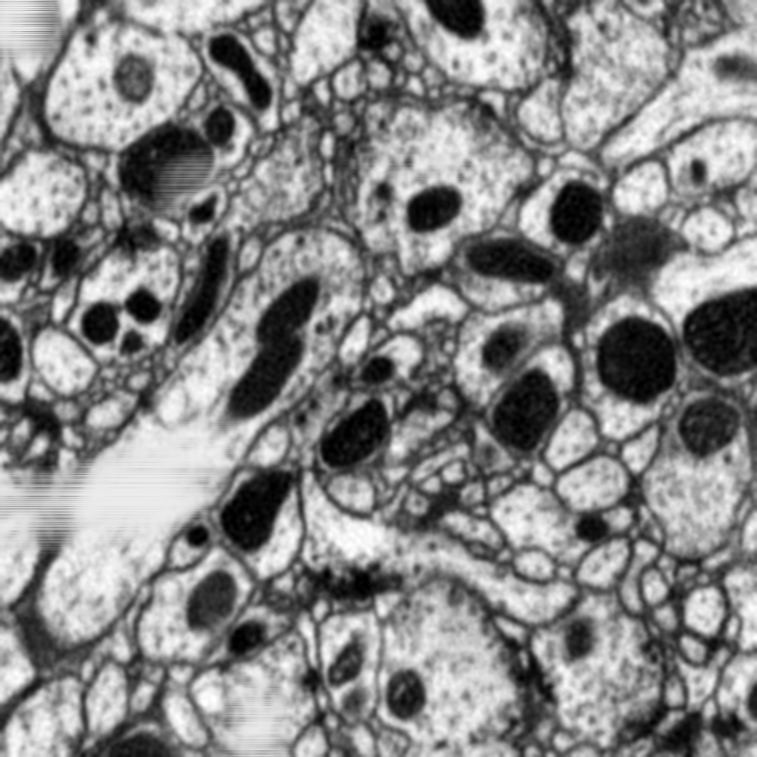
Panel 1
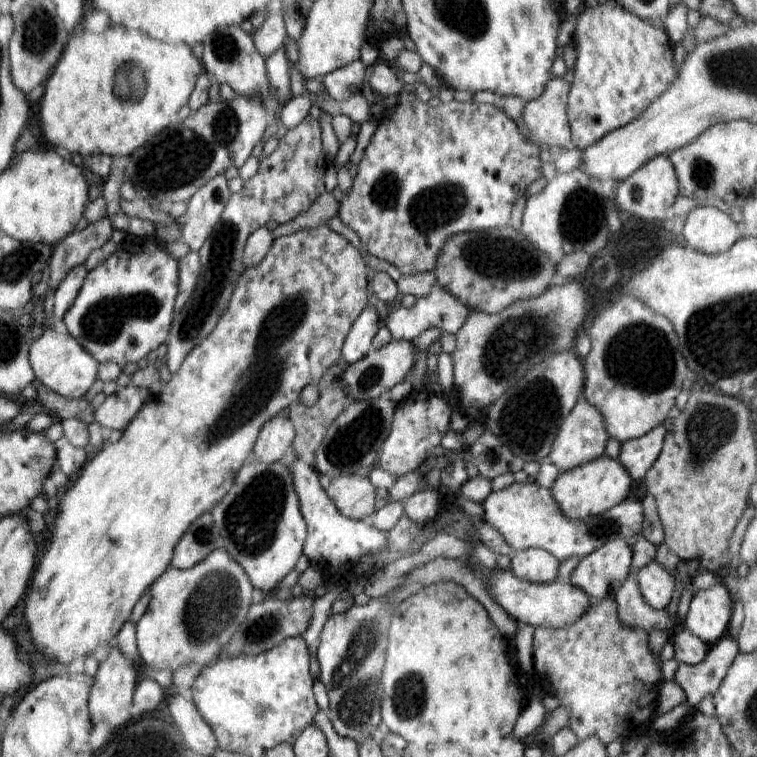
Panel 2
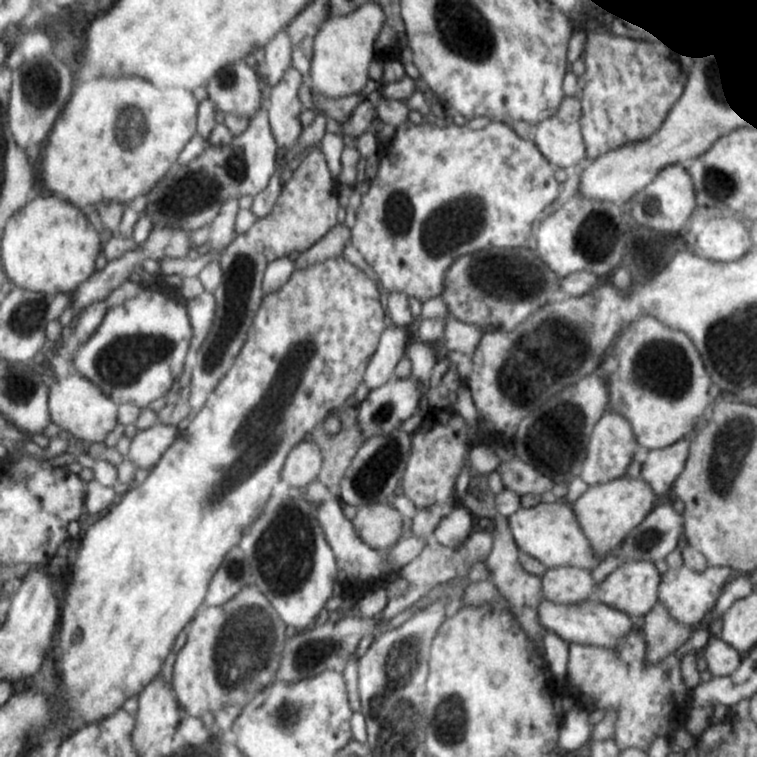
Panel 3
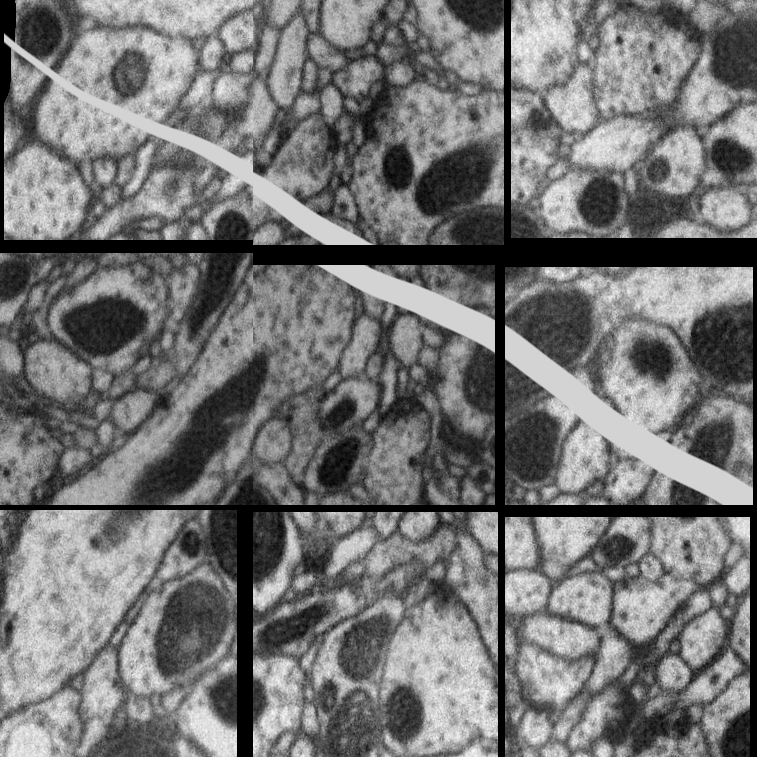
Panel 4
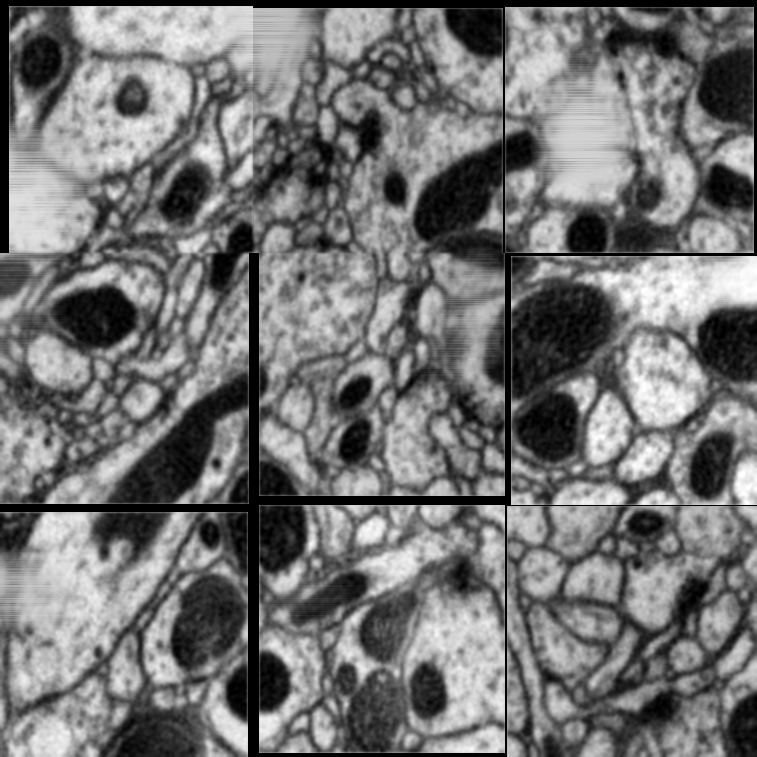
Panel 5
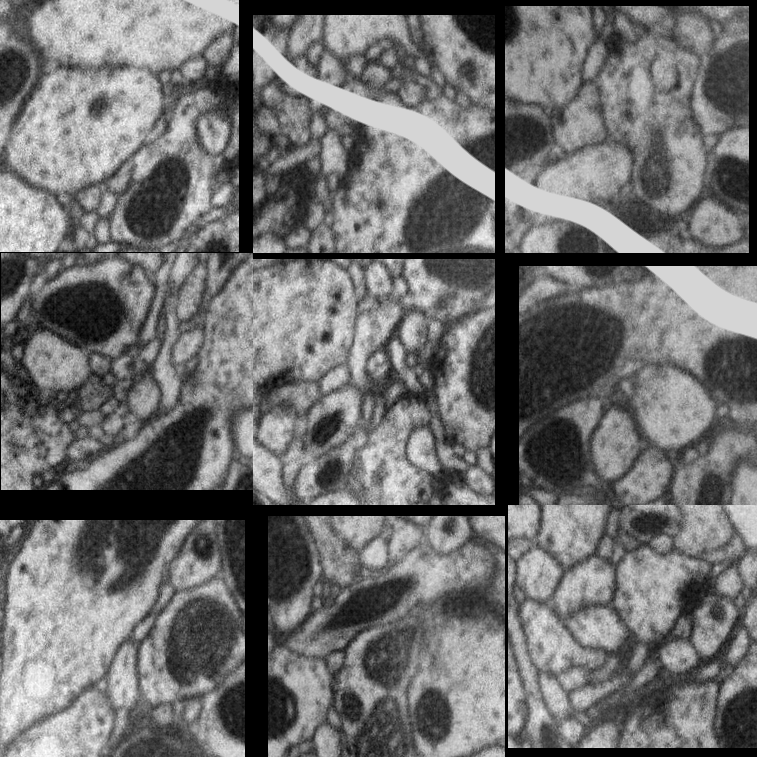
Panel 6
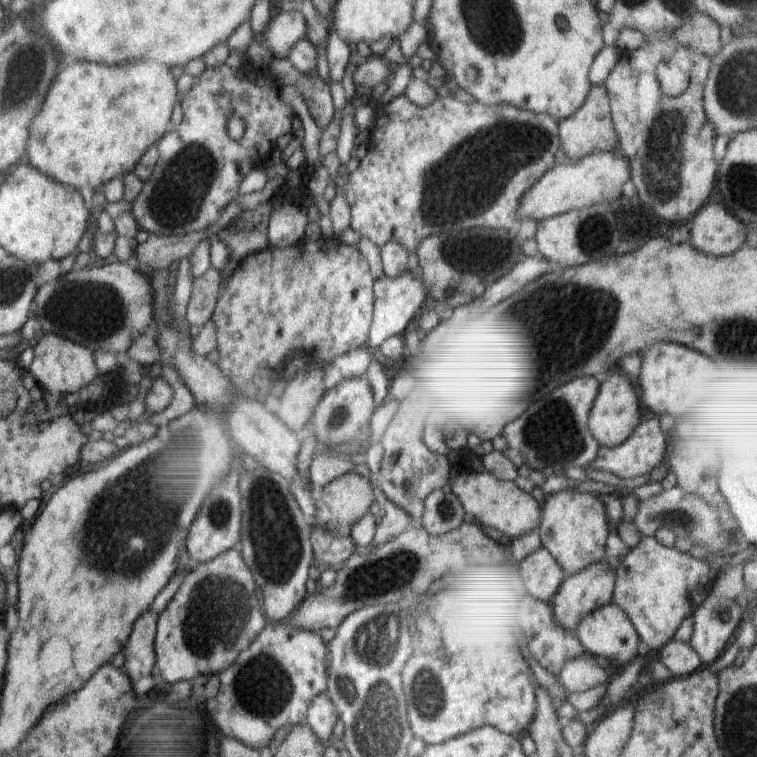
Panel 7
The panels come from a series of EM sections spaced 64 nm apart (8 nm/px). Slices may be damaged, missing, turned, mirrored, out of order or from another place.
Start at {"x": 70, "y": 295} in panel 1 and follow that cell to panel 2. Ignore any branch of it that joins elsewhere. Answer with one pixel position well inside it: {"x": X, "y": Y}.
{"x": 66, "y": 292}

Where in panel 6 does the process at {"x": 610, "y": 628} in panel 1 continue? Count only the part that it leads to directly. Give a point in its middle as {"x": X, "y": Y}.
{"x": 552, "y": 648}

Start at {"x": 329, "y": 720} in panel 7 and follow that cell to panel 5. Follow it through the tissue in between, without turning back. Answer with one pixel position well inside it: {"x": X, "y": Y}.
{"x": 325, "y": 733}

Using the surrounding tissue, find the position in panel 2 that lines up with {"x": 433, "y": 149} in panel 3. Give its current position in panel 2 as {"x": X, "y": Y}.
{"x": 428, "y": 125}

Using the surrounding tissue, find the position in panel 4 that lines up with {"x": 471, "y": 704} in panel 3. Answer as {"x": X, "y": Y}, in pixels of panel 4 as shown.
{"x": 421, "y": 699}

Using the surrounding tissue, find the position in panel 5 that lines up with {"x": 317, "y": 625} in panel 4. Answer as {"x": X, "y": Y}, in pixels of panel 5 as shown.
{"x": 335, "y": 607}

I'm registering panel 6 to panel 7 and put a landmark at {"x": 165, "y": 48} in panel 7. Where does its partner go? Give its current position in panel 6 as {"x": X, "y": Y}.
{"x": 145, "y": 57}

